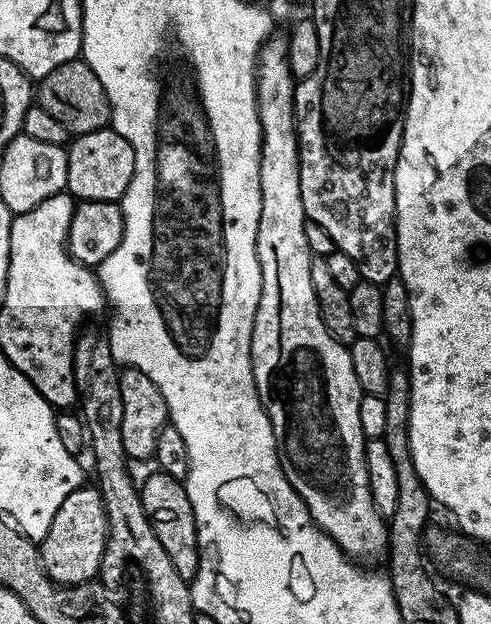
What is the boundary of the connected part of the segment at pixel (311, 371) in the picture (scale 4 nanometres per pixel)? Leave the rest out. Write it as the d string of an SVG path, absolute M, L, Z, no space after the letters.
M280 32L267 38L258 52L258 68L256 71L256 96L258 97L258 119L262 129L262 151L260 152L260 228L256 232L256 252L260 260L260 276L262 277L262 287L260 288L260 304L256 308L254 317L254 327L252 328L252 340L250 341L250 363L254 373L254 383L258 389L258 395L262 401L262 407L266 410L266 415L270 418L274 439L278 445L278 458L282 461L282 471L296 488L300 500L308 508L312 520L326 535L334 541L339 548L346 553L347 558L357 560L359 563L374 562L378 557L385 555L388 550L388 522L380 516L376 504L372 500L372 488L368 484L368 464L366 463L366 443L368 439L360 428L360 400L362 399L362 389L356 380L356 372L352 369L352 356L349 349L337 342L324 328L324 320L320 316L320 308L316 300L316 292L312 288L312 268L310 267L311 252L308 248L308 236L304 232L304 224L307 216L304 212L304 204L300 200L300 166L298 165L298 131L294 125L294 87L296 79L288 68L288 44L286 34Z

